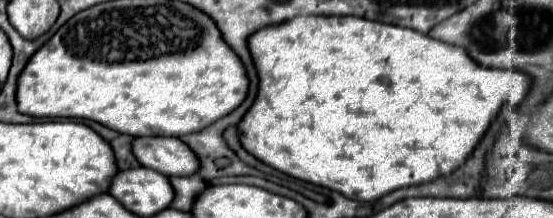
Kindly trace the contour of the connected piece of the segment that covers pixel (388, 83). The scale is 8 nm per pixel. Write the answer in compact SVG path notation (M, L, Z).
M298 16L290 22L282 22L270 28L262 28L260 32L254 32L254 36L248 38L248 46L250 46L258 76L260 76L260 90L252 108L246 112L246 116L238 124L242 146L264 164L288 176L294 176L298 180L304 180L316 186L330 188L334 192L344 194L346 198L360 200L360 202L374 202L394 190L426 184L440 176L456 172L476 150L478 142L482 140L490 124L494 122L494 118L500 114L500 110L504 106L510 106L512 110L516 110L528 96L528 90L532 84L530 76L514 68L482 68L482 64L478 64L476 60L470 60L470 54L462 50L460 46L434 40L412 28L372 22L372 20L354 18L354 16Z

